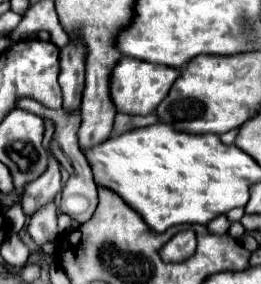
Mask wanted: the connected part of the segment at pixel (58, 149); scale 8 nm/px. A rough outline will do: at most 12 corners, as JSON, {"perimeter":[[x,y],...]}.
{"perimeter":[[32,99],[18,107],[52,119],[50,149],[70,173],[58,211],[78,223],[98,205],[98,189],[78,149],[78,111],[52,111]]}

